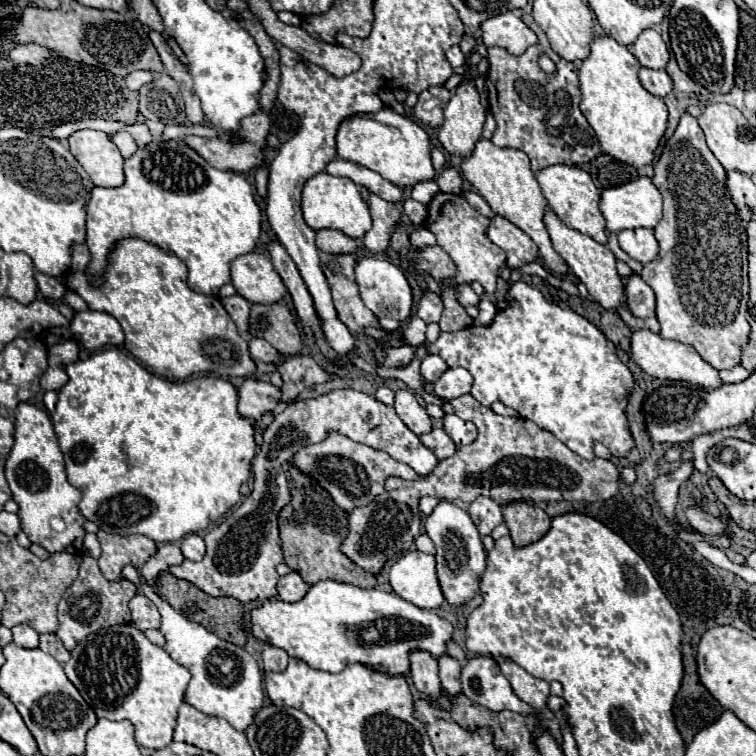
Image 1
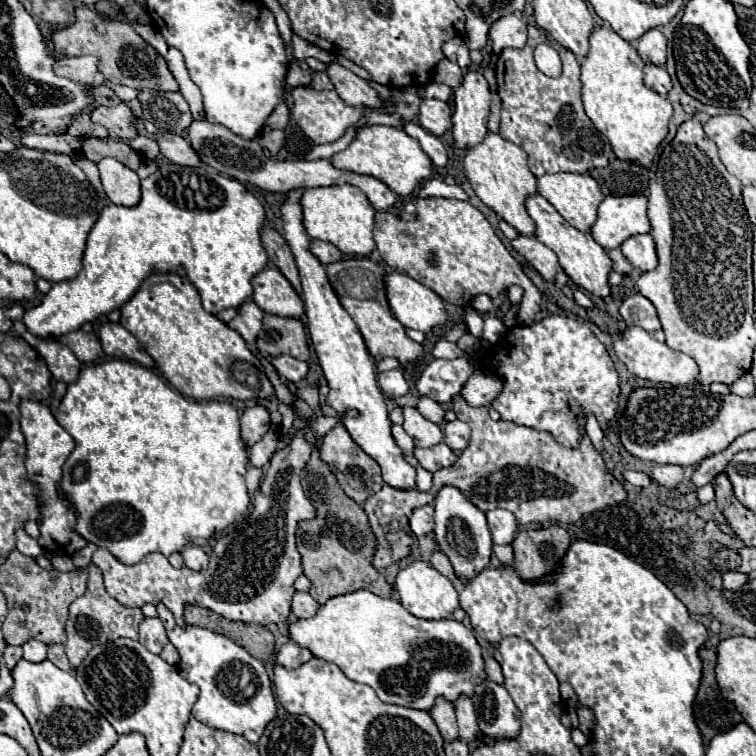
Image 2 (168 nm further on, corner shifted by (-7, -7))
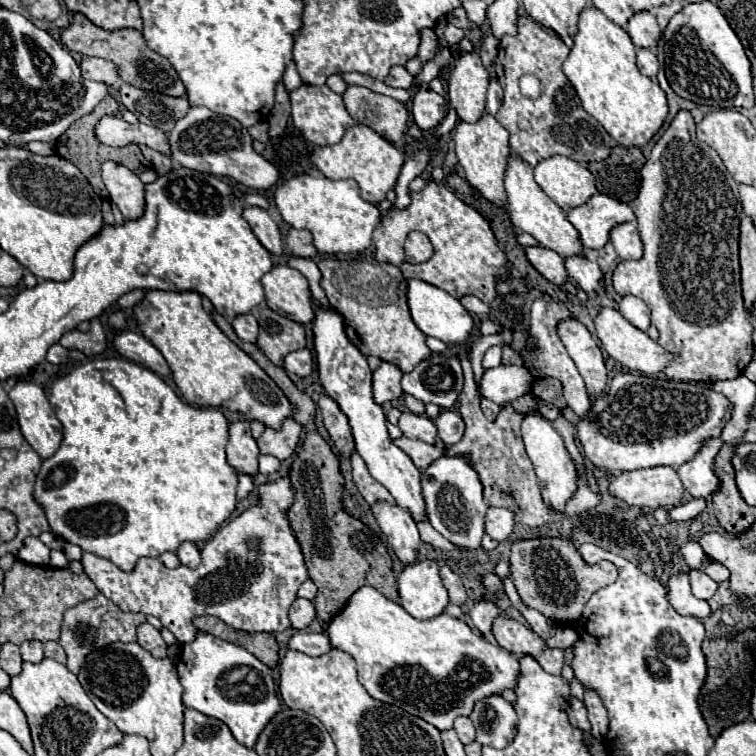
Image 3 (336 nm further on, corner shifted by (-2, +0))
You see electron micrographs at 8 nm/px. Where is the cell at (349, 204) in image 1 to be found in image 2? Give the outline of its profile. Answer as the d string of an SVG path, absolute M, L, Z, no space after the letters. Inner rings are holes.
M355 185L339 187L311 187L301 197L303 225L309 237L329 241L347 255L369 255L375 247L373 241L373 215L375 207L367 201L363 191Z

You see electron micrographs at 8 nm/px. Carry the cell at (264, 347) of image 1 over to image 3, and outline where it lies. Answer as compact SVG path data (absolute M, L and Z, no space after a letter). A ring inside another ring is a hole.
M296 350L290 352L284 360L284 368L298 376L308 376L312 372L312 352L310 350Z

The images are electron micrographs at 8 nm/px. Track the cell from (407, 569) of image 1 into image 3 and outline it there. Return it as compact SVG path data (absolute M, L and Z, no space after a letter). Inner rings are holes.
M422 560L404 568L398 578L400 606L418 620L430 620L448 606L448 592L442 584L436 562Z

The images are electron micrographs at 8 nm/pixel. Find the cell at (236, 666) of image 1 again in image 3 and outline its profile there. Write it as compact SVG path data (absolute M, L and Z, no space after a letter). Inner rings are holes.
M198 634L192 644L182 646L178 676L184 686L182 704L222 720L232 730L234 738L246 748L254 748L264 726L280 712L272 670L248 650L212 634Z

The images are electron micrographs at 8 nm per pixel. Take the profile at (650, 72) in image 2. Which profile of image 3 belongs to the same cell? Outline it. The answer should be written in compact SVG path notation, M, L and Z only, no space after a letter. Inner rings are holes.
M640 48L638 50L638 68L640 68L640 72L644 74L644 76L648 76L648 78L656 78L656 74L658 74L658 58L654 56L654 52L652 50L646 50L646 48Z

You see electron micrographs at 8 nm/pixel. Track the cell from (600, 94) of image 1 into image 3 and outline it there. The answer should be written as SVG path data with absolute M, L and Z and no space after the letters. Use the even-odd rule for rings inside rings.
M584 8L578 20L574 46L564 60L564 74L582 100L582 108L596 118L622 146L646 144L664 124L668 114L666 94L636 66L636 46L626 30L616 26L598 8Z

